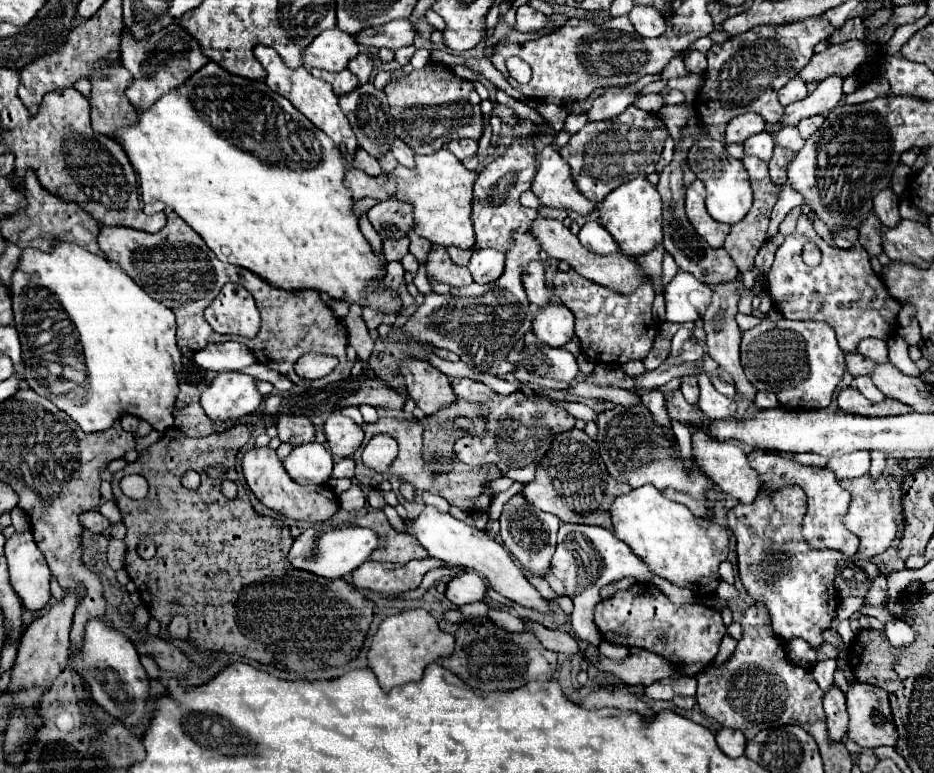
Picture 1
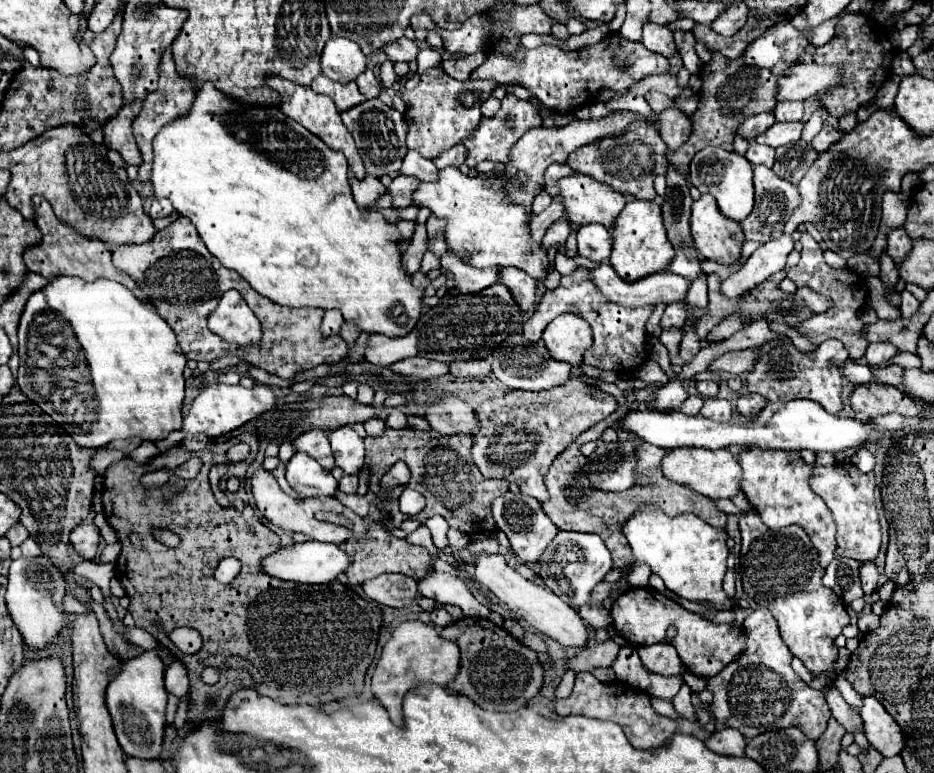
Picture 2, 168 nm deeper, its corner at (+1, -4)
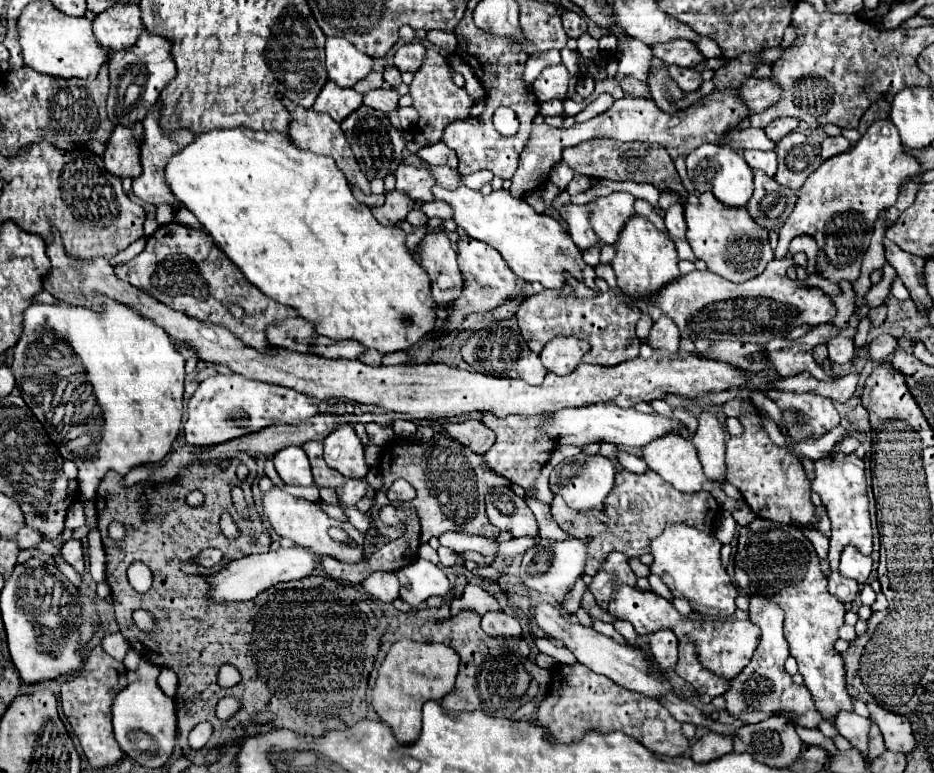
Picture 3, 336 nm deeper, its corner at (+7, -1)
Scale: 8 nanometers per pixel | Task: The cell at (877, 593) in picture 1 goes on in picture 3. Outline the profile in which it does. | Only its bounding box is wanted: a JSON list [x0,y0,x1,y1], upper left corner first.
[839,544,871,584]

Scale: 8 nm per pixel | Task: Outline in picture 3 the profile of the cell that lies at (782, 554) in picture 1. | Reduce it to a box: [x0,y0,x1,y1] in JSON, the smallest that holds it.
[735,518,853,722]

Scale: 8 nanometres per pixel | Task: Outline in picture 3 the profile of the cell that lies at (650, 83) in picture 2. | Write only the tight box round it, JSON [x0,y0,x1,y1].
[669,66,703,92]

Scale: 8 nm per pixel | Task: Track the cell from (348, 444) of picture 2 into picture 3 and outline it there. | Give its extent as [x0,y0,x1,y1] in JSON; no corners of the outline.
[323,424,369,478]

